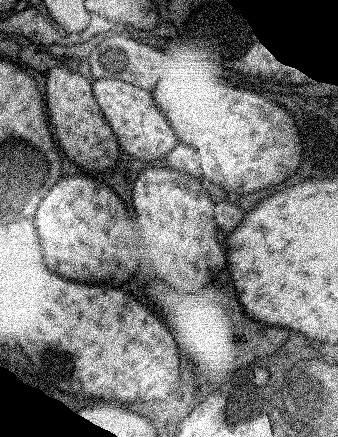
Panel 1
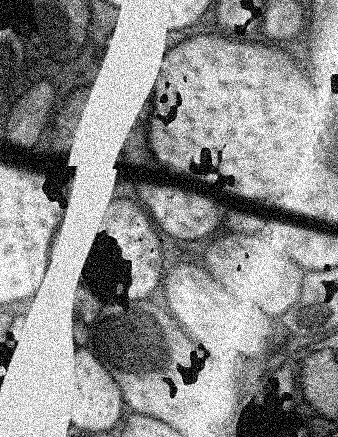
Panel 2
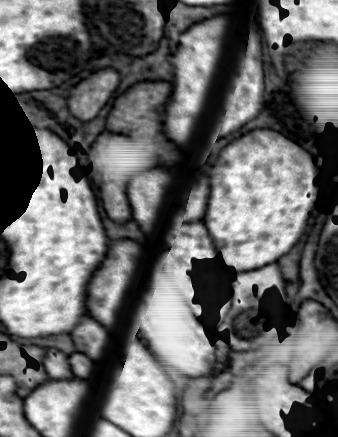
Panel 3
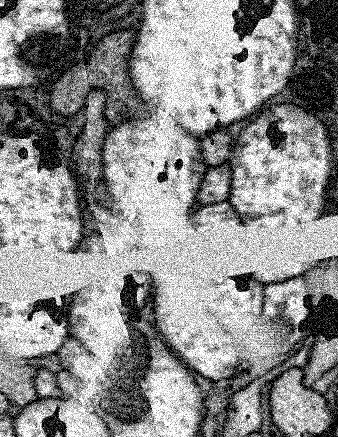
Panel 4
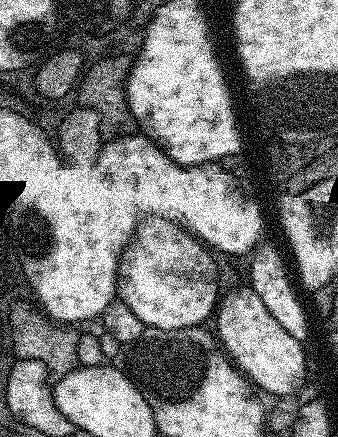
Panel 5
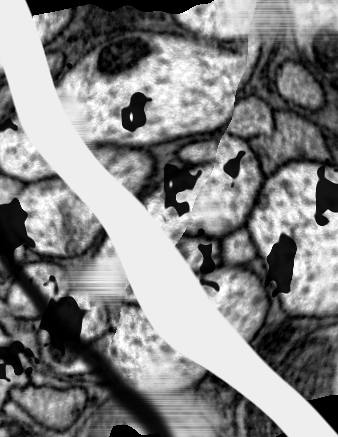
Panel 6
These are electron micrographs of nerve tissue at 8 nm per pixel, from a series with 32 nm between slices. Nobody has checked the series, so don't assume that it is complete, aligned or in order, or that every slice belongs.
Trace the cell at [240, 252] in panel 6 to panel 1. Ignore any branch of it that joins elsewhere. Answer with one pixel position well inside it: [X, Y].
[228, 214]

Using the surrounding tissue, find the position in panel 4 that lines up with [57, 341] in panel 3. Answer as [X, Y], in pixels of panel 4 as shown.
[45, 359]

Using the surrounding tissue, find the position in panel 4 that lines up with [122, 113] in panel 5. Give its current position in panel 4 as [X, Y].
[127, 95]

